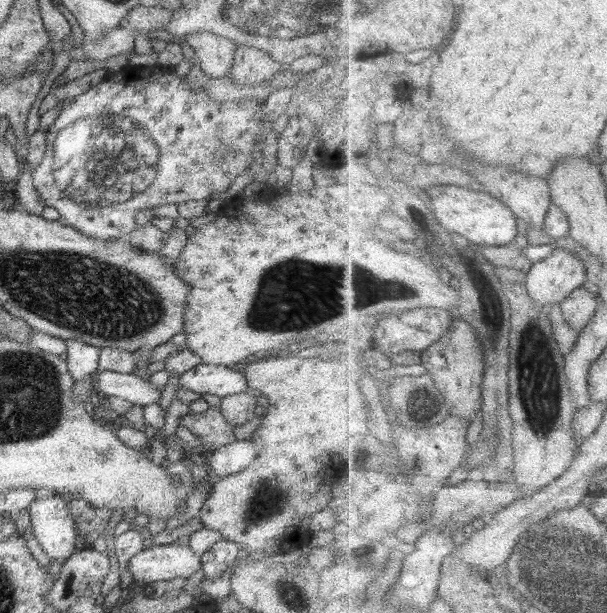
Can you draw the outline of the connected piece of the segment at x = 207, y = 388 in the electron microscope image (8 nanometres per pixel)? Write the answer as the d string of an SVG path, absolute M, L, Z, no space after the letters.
M199 363L197 366L190 368L179 377L180 386L186 388L195 394L215 394L215 396L226 397L232 394L239 394L248 387L248 382L245 380L243 373L233 371L231 367L203 364Z

